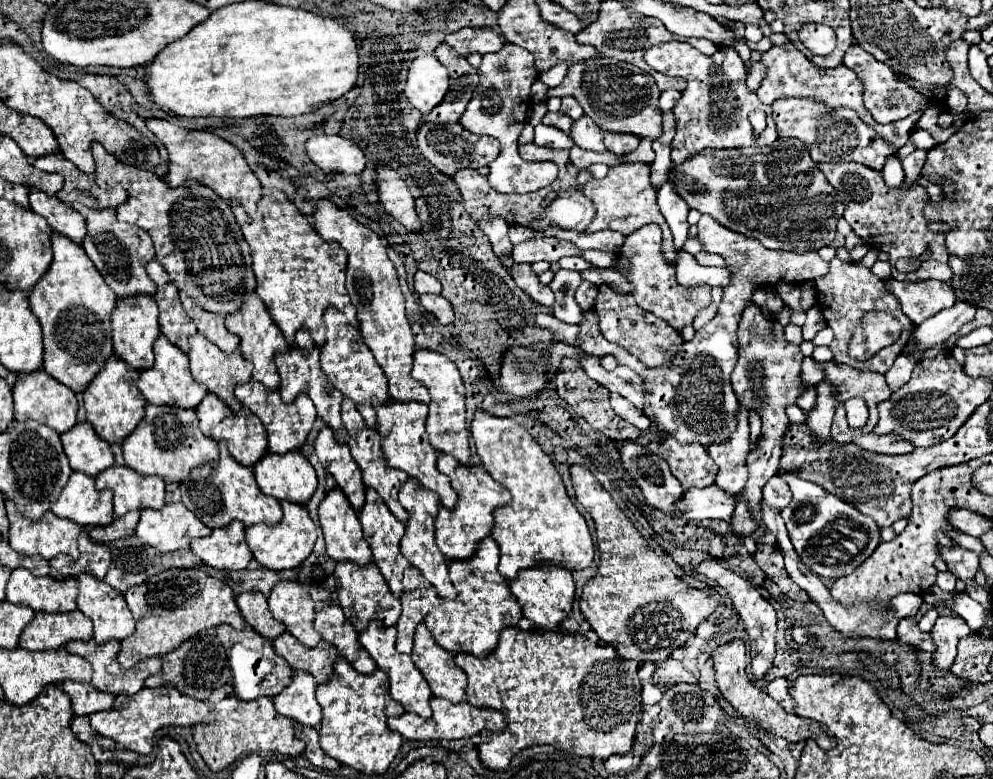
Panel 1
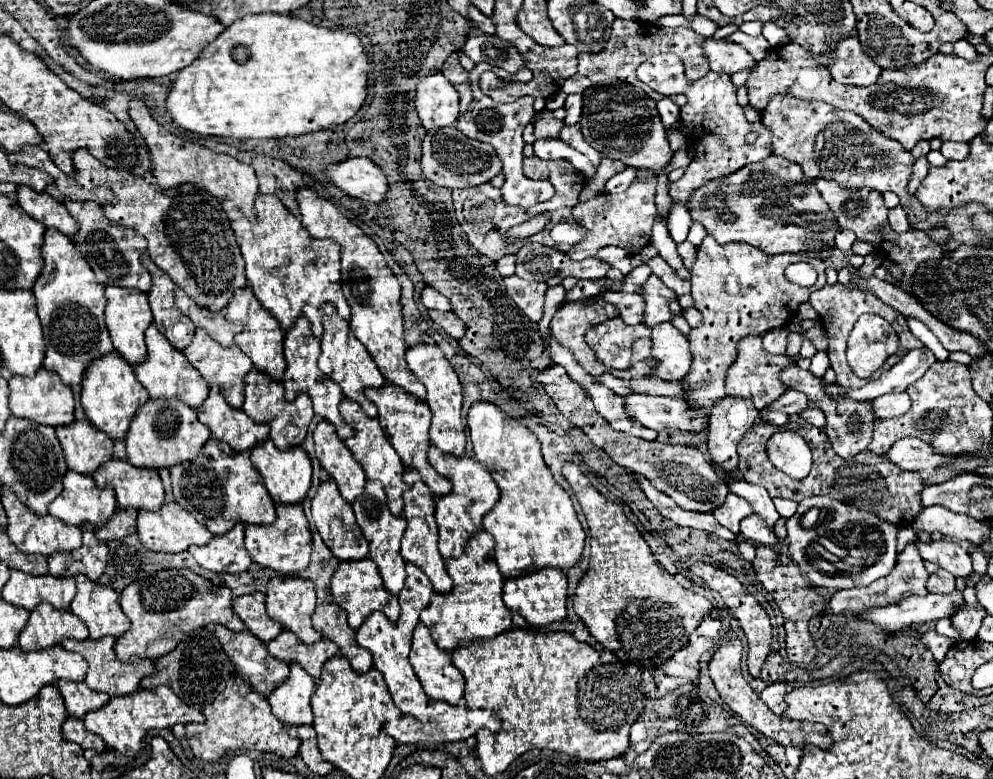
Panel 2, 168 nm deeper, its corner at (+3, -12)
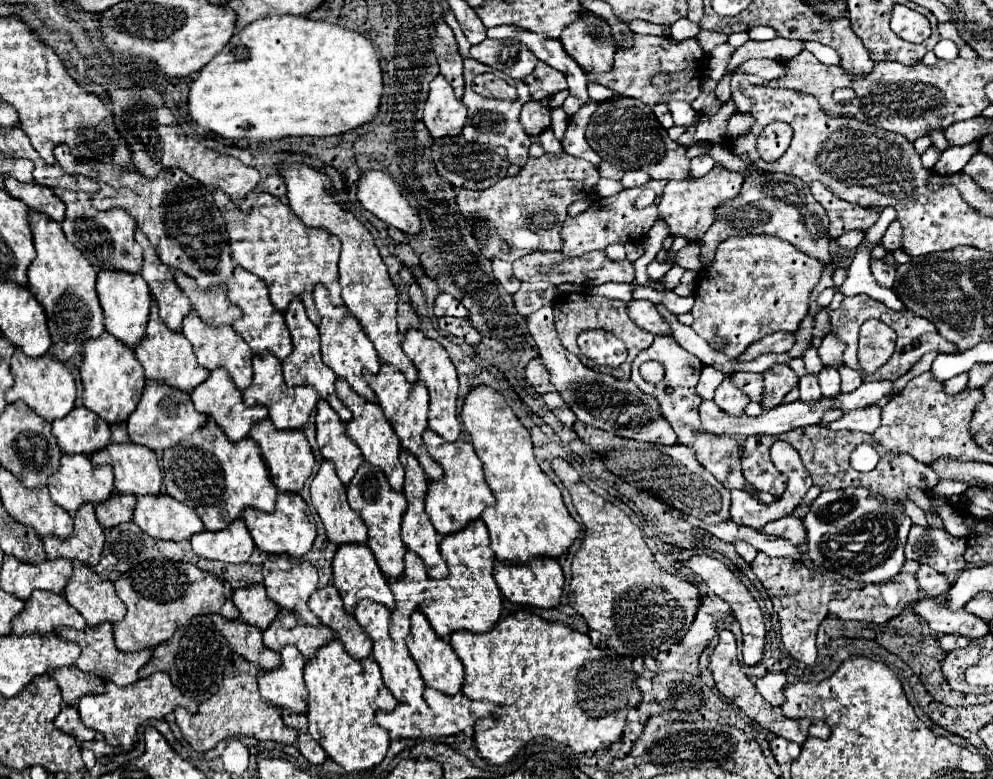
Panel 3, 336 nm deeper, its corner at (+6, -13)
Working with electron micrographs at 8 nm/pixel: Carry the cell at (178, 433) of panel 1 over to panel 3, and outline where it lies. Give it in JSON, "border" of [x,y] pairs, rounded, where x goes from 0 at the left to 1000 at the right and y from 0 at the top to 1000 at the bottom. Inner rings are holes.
{"border":[[[147,493],[143,513],[127,544],[133,570],[147,573],[153,580],[165,580],[203,549],[203,544],[207,544],[207,534],[197,529],[191,508],[185,503],[175,503],[175,498],[159,498],[159,493]]]}

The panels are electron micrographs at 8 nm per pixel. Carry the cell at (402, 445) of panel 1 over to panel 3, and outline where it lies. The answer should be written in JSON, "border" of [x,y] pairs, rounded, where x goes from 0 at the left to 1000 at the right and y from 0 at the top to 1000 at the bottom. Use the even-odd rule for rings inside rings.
{"border":[[[385,470],[381,483],[369,483],[369,488],[371,488],[371,496],[379,503],[381,519],[383,519],[389,539],[395,544],[399,560],[403,562],[403,573],[409,580],[413,580],[415,585],[421,588],[421,593],[427,601],[431,616],[445,616],[445,598],[433,588],[433,583],[429,580],[429,575],[425,570],[425,555],[431,547],[429,544],[429,539],[431,539],[431,503],[429,503],[429,496],[425,490],[411,493],[409,485],[405,483],[405,478],[401,478],[399,472],[393,472],[393,470]]]}

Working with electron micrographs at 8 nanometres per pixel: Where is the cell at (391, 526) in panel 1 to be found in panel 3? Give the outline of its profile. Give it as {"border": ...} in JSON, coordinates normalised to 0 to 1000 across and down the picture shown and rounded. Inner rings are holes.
{"border":[[[367,593],[350,621],[350,647],[367,668],[371,678],[371,703],[379,714],[379,721],[387,734],[387,739],[401,742],[407,734],[407,711],[409,711],[409,703],[403,693],[403,670],[409,657],[407,634],[393,629],[385,606],[381,606],[381,601],[373,601],[373,596]]]}

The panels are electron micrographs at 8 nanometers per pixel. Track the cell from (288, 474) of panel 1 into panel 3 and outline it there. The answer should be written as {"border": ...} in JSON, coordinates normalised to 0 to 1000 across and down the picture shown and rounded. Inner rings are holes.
{"border":[[[264,539],[264,544],[258,544],[252,552],[252,562],[260,570],[264,588],[270,598],[274,621],[280,626],[280,632],[284,632],[284,634],[302,632],[308,614],[314,606],[314,598],[316,598],[316,583],[312,578],[312,570],[310,570],[306,555],[304,552],[300,552],[300,555],[276,555],[276,547],[270,539]]]}

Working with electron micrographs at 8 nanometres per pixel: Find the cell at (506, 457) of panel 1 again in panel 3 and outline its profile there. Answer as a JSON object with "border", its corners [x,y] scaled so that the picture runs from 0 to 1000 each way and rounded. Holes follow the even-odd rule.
{"border":[[[491,496],[477,498],[469,508],[469,516],[465,524],[465,542],[467,542],[467,549],[471,552],[471,557],[475,562],[475,570],[477,570],[481,588],[487,596],[489,619],[499,637],[499,650],[485,657],[485,668],[491,675],[493,701],[495,701],[499,716],[508,724],[528,724],[528,721],[538,719],[538,716],[548,716],[548,714],[564,716],[566,711],[570,711],[572,703],[576,701],[576,696],[584,688],[584,675],[574,662],[574,657],[570,655],[570,650],[566,644],[564,626],[544,603],[540,585],[538,585],[538,578],[536,578],[534,555],[518,534],[518,529],[512,524],[510,513],[499,501],[491,498]]]}

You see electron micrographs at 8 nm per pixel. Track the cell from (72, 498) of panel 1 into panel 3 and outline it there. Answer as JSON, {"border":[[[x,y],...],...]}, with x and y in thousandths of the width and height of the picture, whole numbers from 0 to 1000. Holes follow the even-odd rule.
{"border":[[[62,585],[60,591],[60,601],[54,611],[50,611],[50,621],[48,621],[48,629],[50,629],[50,639],[56,650],[64,652],[68,660],[75,660],[83,647],[103,647],[107,644],[113,632],[115,632],[115,606],[113,601],[99,601],[99,598],[93,598],[91,588],[87,585]]]}

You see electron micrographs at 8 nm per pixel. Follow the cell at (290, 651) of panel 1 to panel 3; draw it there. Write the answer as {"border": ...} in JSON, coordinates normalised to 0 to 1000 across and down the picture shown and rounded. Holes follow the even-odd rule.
{"border":[[[284,782],[274,804],[264,814],[266,816],[266,829],[282,837],[288,827],[294,827],[302,834],[302,840],[308,845],[308,850],[318,845],[318,837],[332,827],[336,822],[336,811],[328,804],[312,806],[295,786]]]}

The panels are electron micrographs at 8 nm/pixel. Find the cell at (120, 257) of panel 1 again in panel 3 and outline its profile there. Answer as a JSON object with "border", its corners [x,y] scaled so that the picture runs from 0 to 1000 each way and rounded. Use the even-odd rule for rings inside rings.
{"border":[[[54,244],[56,249],[64,249],[64,262],[66,262],[66,280],[62,285],[62,295],[66,306],[75,316],[83,316],[83,326],[87,334],[101,344],[101,347],[121,347],[121,349],[131,349],[131,352],[141,352],[143,347],[143,318],[135,308],[137,298],[137,285],[131,275],[127,275],[123,267],[113,267],[107,272],[101,272],[93,264],[89,252],[83,252],[79,246],[64,246],[64,244]]]}

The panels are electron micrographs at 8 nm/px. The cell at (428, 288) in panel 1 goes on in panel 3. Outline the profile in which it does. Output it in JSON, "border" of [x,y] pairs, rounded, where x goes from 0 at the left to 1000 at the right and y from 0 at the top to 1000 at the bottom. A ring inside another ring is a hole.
{"border":[[[441,377],[437,385],[437,406],[461,406],[461,408],[469,408],[471,398],[453,377]]]}

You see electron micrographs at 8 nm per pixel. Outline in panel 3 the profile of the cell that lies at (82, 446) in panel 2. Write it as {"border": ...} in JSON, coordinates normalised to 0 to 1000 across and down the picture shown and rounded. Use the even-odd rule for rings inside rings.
{"border":[[[85,521],[54,539],[52,557],[64,583],[93,585],[111,570],[111,547]]]}

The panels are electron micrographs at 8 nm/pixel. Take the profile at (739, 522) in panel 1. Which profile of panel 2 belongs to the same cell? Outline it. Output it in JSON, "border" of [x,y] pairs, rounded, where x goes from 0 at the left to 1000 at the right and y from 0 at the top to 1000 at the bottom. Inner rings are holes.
{"border":[[[756,661],[746,669],[746,687],[760,700],[782,700],[784,689],[778,679],[770,677],[770,669],[764,661]]]}

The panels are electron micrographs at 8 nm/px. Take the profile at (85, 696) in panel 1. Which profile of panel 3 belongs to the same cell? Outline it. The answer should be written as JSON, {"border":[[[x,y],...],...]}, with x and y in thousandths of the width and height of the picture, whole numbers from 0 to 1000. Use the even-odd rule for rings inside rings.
{"border":[[[77,855],[56,858],[52,863],[52,870],[58,875],[62,896],[64,896],[64,904],[68,904],[68,906],[77,906],[83,893],[101,891],[107,883],[105,873],[101,873],[97,868],[87,868]]]}

